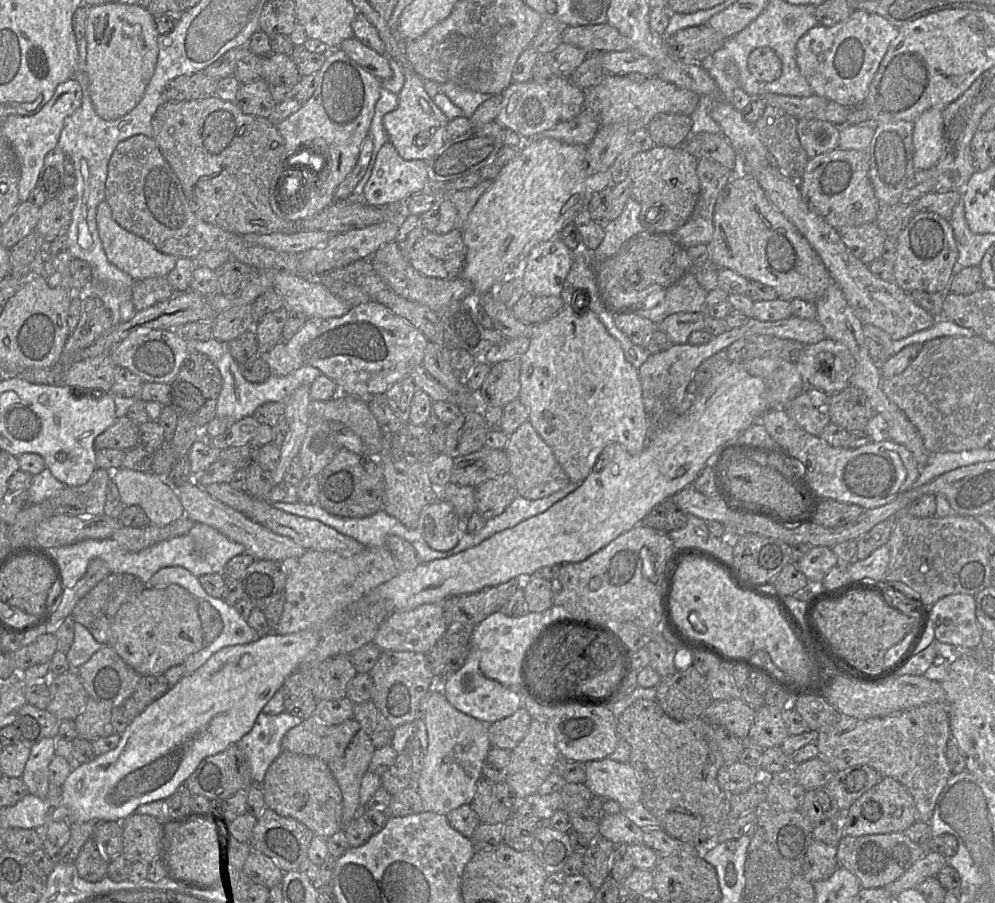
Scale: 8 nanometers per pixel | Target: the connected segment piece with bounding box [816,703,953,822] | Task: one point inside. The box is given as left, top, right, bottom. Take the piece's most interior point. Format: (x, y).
(910, 746)

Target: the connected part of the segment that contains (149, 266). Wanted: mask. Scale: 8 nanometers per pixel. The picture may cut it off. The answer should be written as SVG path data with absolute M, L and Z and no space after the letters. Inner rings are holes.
M106 201L100 202L97 206L96 223L108 261L135 281L165 278L174 269L177 258L159 251L147 240L121 227L114 220L111 208Z

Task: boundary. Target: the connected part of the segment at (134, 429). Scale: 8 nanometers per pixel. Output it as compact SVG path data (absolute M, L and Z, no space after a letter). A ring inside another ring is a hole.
M128 416L119 417L113 425L94 440L96 451L102 449L129 450L139 444L139 424Z

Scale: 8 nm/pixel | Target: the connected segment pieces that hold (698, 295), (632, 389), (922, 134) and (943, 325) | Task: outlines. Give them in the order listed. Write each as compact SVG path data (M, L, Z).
M690 271L676 283L664 286L650 295L638 314L659 324L678 312L702 312L706 309L707 294L698 283L694 271Z
M561 309L561 311L546 322L534 323L532 334L529 339L530 343L527 350L520 356L520 392L518 399L528 410L528 421L535 428L539 436L551 448L557 462L568 476L570 482L583 482L591 472L593 456L597 454L598 450L604 448L610 443L615 442L621 444L630 454L638 454L644 449L650 437L650 427L644 409L642 386L639 379L638 369L626 360L620 343L609 334L594 312L588 312L577 316L573 314L572 311Z
M931 109L914 121L913 165L916 171L933 167L943 149L943 109Z
M938 319L936 323L922 331L918 331L901 340L893 341L892 351L893 354L899 353L903 348L913 344L925 344L936 338L946 336L963 336L971 337L975 335L974 331L968 328L961 327L953 321L947 319Z

